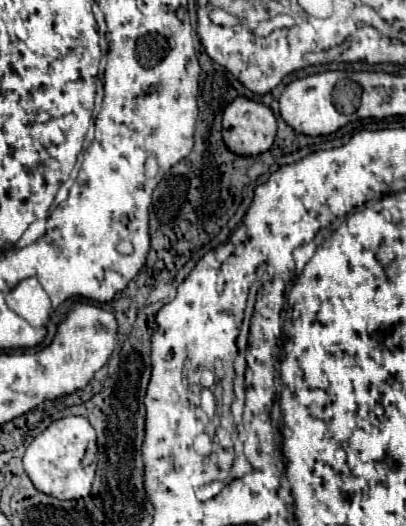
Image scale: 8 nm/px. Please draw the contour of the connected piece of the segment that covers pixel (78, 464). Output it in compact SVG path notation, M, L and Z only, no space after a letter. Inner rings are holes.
M66 416L52 422L30 442L24 452L24 470L44 494L54 494L54 498L60 500L78 500L90 494L96 474L96 460L98 446L92 424L84 416Z

